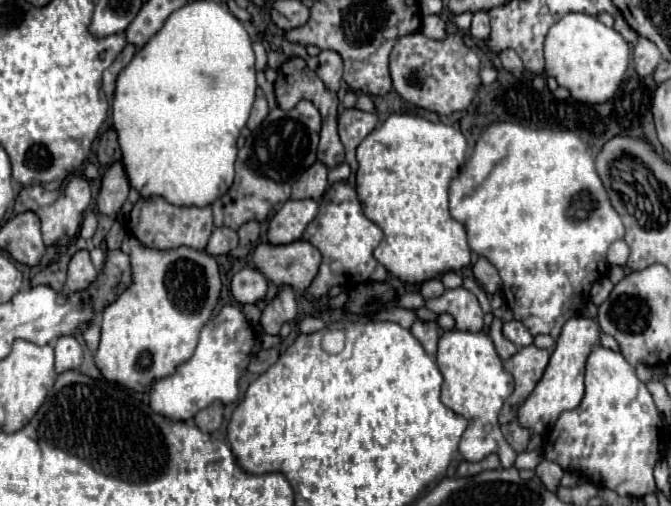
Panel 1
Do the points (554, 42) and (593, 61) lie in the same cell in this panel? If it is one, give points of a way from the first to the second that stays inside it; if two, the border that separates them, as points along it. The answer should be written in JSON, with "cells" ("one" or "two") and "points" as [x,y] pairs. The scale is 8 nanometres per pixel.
{"cells":"one","points":[[564,51]]}

